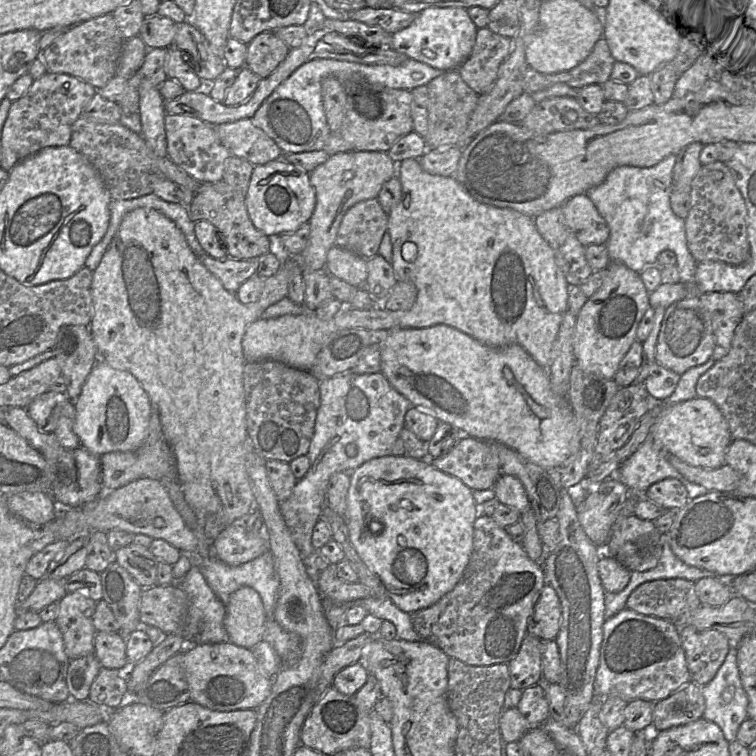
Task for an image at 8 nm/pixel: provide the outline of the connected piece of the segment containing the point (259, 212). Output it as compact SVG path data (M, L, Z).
M282 158L254 166L245 204L255 228L272 240L277 240L281 234L295 232L309 223L316 206L316 192L310 182L310 173Z

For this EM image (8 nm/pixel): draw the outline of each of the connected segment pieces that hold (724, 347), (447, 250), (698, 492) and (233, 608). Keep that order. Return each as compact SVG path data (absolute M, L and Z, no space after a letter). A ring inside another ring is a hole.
M710 292L699 297L711 318L715 335L712 359L715 361L722 359L730 351L735 329L745 315L737 294Z
M409 158L399 163L397 165L397 176L401 182L402 197L399 203L388 215L387 228L387 232L391 237L393 248L391 265L398 281L412 282L416 286L417 297L413 306L406 311L390 311L385 309L382 304L378 304L369 310L359 310L346 305L344 308L340 309L332 319L329 320L322 320L318 318L315 312L300 315L283 315L271 319L259 318L247 326L242 339L243 355L246 362L271 359L280 361L300 370L311 371L315 365L318 353L321 351L329 337L339 330L360 328L366 329L370 332L385 332L393 328L425 328L443 324L454 327L479 342L493 348L504 348L509 345L518 344L539 365L547 369L551 358L553 343L557 337L563 317L568 311L570 285L556 261L554 251L538 232L534 223L534 218L524 215L511 208L499 208L477 201L453 176L445 177L432 175L424 171L420 165L419 159ZM406 242L412 242L417 248L416 257L412 261L406 260L402 257L402 246Z
M649 433L638 449L620 465L614 477L619 478L628 487L630 492L636 494L644 494L650 485L666 478L676 478L679 480L686 488L689 500L706 494L709 491L699 484L688 481L678 472L668 461L668 454L655 443L652 435Z
M243 586L230 594L225 603L224 627L229 642L251 649L262 640L266 613L259 594L249 586Z

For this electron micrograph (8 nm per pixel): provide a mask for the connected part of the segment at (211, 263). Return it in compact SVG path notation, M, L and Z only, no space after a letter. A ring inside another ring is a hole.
M204 253L198 256L203 265L216 276L223 287L236 294L239 287L257 273L258 259L216 259Z

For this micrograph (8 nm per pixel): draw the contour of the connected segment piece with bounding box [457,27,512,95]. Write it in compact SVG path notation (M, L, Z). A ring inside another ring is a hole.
M489 27L479 28L468 59L457 69L463 81L478 95L488 91L512 47L512 39L494 33Z

